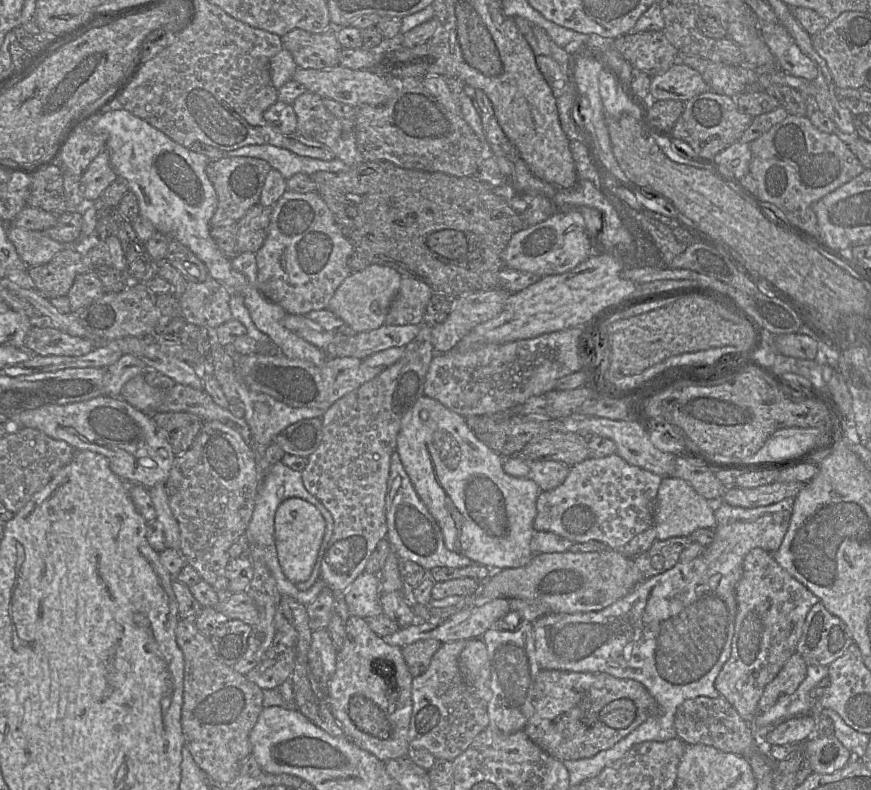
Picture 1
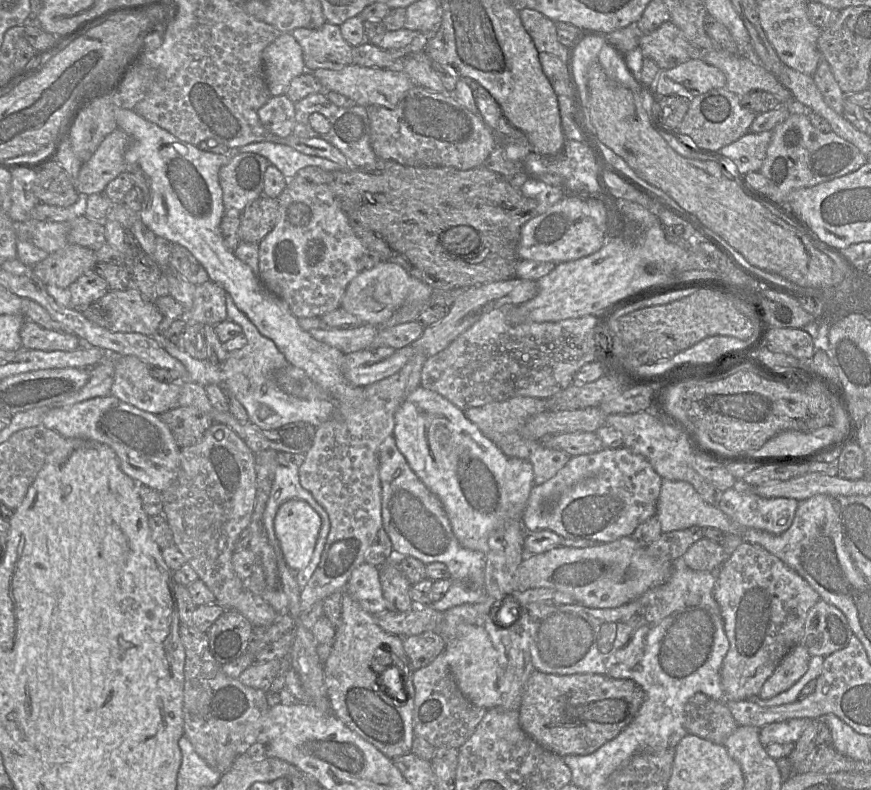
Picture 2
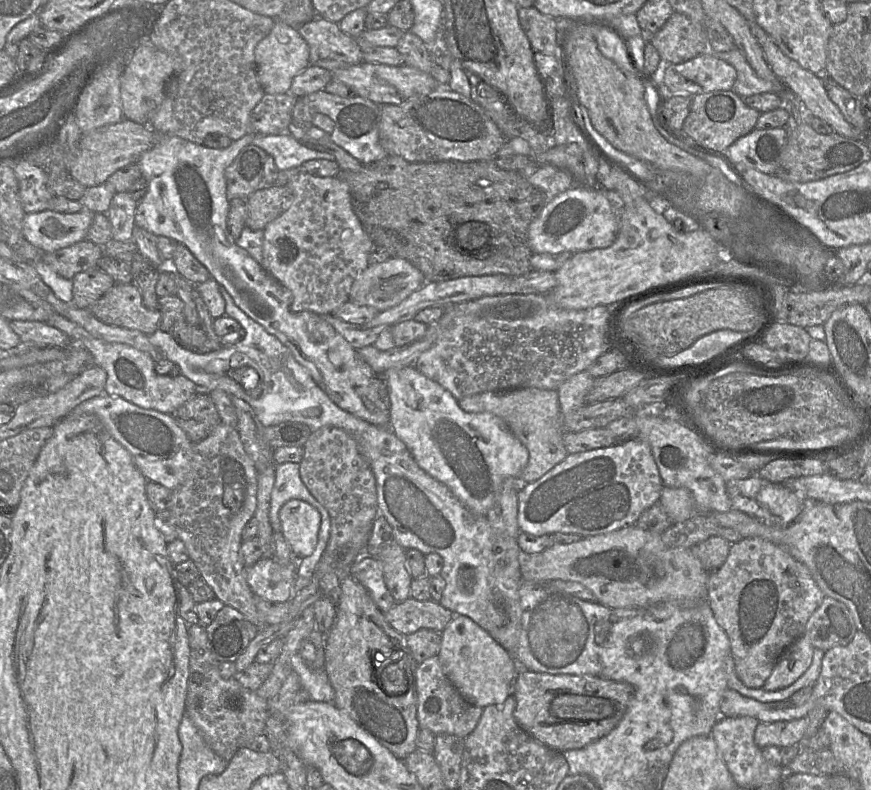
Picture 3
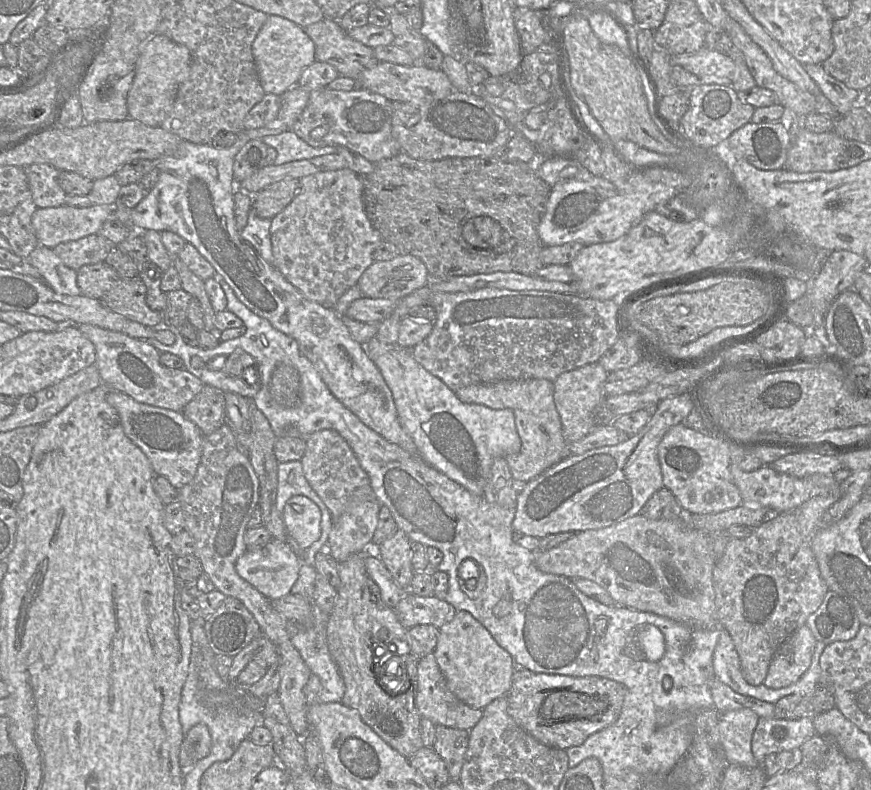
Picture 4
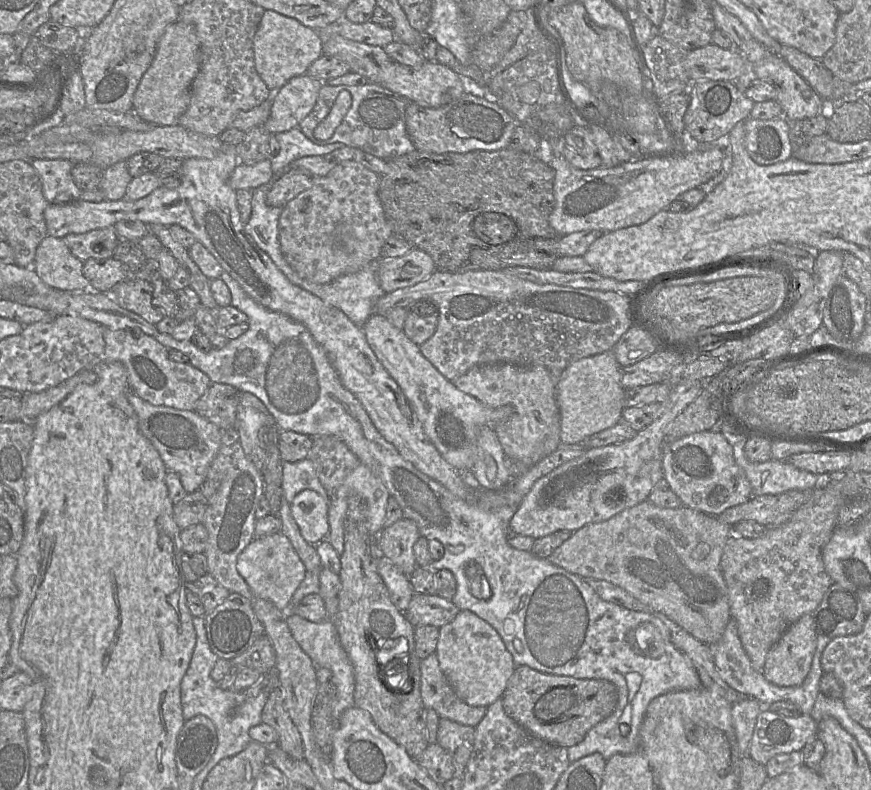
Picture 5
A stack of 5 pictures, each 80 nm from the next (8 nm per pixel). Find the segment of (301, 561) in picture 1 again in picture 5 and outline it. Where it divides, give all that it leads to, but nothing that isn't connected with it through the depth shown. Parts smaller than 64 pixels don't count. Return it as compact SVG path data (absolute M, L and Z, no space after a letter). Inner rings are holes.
M305 489L298 493L291 502L291 514L308 543L317 545L327 539L328 505L317 492Z

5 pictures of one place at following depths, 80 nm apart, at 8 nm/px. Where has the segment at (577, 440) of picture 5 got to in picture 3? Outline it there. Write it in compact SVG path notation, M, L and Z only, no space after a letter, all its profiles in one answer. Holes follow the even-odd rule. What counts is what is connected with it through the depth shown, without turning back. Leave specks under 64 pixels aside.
M588 371L571 376L557 389L560 412L565 416L586 405L586 396L595 378Z

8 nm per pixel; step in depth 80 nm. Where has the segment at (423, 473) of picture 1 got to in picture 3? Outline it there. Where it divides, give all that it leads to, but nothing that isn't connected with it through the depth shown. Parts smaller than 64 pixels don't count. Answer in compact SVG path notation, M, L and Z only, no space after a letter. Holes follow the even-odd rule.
M414 365L387 370L382 376L390 398L389 428L406 445L423 471L447 486L471 513L486 515L504 481L507 478L519 481L529 461L526 447L500 417L490 412L465 412L449 391L421 374Z

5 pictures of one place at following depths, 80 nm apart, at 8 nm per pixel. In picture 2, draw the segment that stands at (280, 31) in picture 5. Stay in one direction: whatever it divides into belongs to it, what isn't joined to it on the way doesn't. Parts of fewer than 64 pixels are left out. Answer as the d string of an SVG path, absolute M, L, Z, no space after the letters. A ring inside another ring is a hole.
M281 33L263 50L262 63L271 96L286 95L292 79L306 71L302 48L290 33Z

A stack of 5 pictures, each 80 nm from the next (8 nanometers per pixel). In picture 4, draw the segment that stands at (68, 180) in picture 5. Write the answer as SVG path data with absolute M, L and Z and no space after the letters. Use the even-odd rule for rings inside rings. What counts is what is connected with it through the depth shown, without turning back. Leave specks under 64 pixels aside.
M33 163L23 169L37 208L64 205L67 194L58 182L59 169L46 163Z

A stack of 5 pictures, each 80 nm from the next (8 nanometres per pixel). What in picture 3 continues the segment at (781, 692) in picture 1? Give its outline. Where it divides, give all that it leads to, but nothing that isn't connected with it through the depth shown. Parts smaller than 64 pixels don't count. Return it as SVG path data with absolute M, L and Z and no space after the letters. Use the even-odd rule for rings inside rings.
M801 635L788 646L776 661L763 685L767 691L776 691L794 683L811 665L814 647Z

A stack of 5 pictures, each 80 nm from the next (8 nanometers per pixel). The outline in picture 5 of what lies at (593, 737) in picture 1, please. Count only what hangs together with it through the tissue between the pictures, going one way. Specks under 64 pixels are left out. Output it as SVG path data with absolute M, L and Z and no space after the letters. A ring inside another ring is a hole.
M522 665L516 666L501 699L506 714L528 732L569 748L583 741L592 727L612 714L618 703L618 690L608 680L548 674Z

